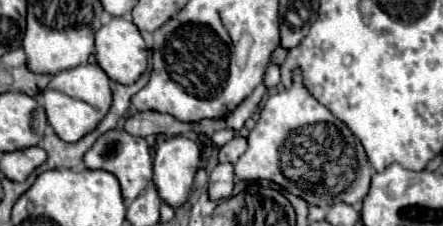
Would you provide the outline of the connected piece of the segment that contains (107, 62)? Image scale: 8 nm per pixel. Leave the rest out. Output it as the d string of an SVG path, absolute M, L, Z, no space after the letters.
M115 17L95 33L95 59L109 79L121 85L133 85L147 69L147 45L129 19Z

